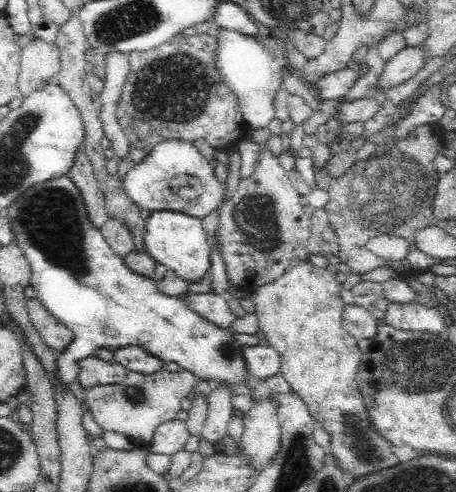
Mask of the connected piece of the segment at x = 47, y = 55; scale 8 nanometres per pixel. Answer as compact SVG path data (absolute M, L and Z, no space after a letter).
M39 37L20 48L18 85L22 96L61 72L61 51L59 45Z

